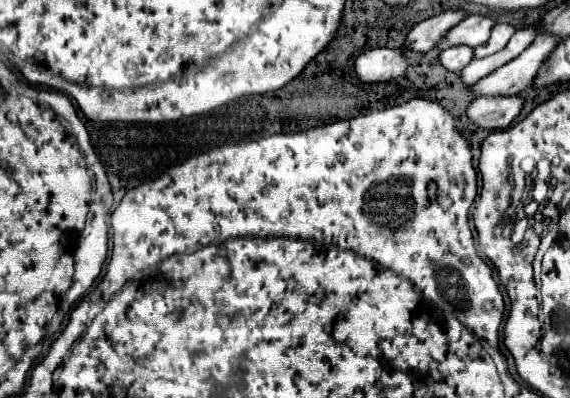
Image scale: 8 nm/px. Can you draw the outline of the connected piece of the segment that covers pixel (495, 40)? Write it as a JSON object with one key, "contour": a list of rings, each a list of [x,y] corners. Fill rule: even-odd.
{"contour":[[[497,23],[497,27],[493,27],[493,35],[489,37],[489,43],[483,43],[481,47],[475,49],[475,57],[487,57],[487,55],[493,55],[493,53],[501,51],[509,43],[513,33],[515,33],[513,25]]]}

